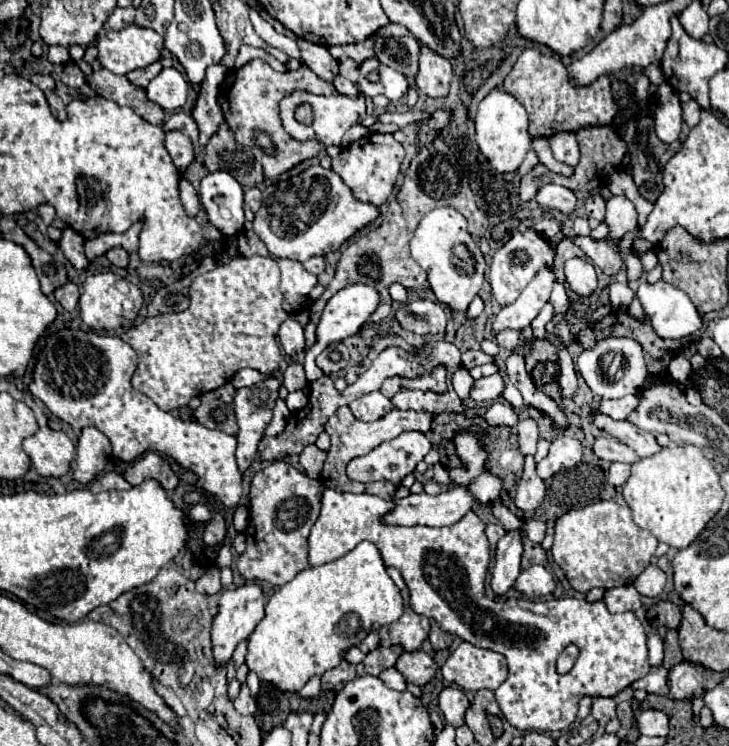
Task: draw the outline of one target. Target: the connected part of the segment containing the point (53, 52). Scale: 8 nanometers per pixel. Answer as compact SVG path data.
M49 46L47 58L49 58L49 62L53 62L53 64L65 64L65 62L69 60L69 52L67 52L67 48L63 48L63 46Z

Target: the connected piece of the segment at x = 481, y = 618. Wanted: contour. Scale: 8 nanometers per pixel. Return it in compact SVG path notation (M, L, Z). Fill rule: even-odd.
M327 488L321 496L321 512L317 522L309 534L309 564L321 566L345 556L353 550L359 542L369 540L373 542L385 566L399 568L403 580L407 582L411 594L411 608L425 616L431 614L441 630L449 634L457 634L463 640L501 652L509 662L509 678L495 690L497 704L505 714L507 722L517 730L563 730L567 728L577 714L577 702L581 696L615 696L631 682L643 678L651 664L647 660L647 634L643 624L633 612L611 614L607 606L599 602L587 602L579 598L549 598L549 600L527 600L527 598L505 598L505 600L491 600L485 596L483 578L487 576L489 568L489 542L485 536L485 524L479 520L475 512L467 512L463 520L453 526L445 528L429 528L429 526L395 526L385 524L383 518L393 512L395 502L383 500L371 494L351 494ZM567 644L577 644L579 658L571 672L557 674L555 660Z

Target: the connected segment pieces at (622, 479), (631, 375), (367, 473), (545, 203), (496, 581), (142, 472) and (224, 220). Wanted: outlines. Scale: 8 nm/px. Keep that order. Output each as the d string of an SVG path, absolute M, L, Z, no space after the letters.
M613 462L609 472L607 472L607 482L613 486L623 486L629 478L629 464L621 464L621 462Z
M607 338L597 342L595 348L583 350L577 358L577 370L581 372L587 386L601 398L623 398L627 394L639 394L643 380L647 380L647 366L643 348L631 338Z
M403 432L395 440L383 442L381 446L377 446L375 450L371 450L369 454L351 460L347 464L347 476L351 480L355 480L355 482L391 480L393 484L397 484L403 476L407 476L407 474L411 474L415 470L417 462L421 462L429 450L431 450L431 442L425 438L423 432Z
M545 184L543 188L539 188L535 200L543 206L543 208L551 208L551 210L559 210L563 214L571 214L575 208L575 194L559 184Z
M505 532L505 536L497 542L495 566L491 578L491 588L499 596L505 594L515 584L521 572L521 554L523 554L521 532Z
M145 452L139 460L135 460L127 470L125 470L125 480L129 484L141 484L145 478L155 478L161 482L165 490L173 490L179 484L179 476L171 470L169 462L161 458L157 452Z
M211 172L203 176L199 188L201 204L209 222L227 238L243 230L243 188L227 172Z

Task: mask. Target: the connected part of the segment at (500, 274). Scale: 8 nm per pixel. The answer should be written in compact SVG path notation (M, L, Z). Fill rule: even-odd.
M525 230L525 232L513 234L513 238L493 254L493 262L491 262L491 268L489 268L489 284L491 284L491 290L493 290L493 298L501 306L515 302L517 296L521 294L521 290L537 274L537 270L547 266L547 264L549 266L553 264L553 250L545 242L545 238L541 238L535 230Z

